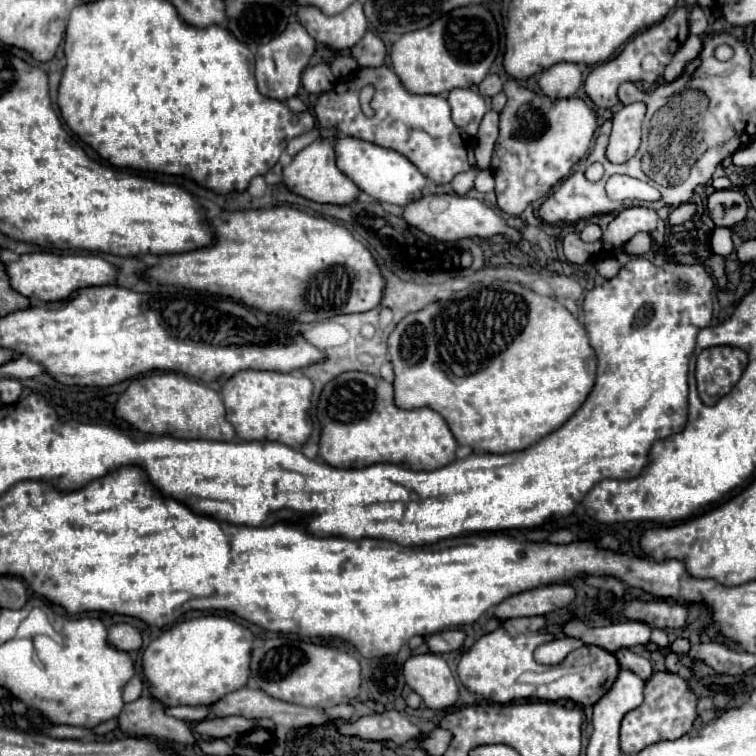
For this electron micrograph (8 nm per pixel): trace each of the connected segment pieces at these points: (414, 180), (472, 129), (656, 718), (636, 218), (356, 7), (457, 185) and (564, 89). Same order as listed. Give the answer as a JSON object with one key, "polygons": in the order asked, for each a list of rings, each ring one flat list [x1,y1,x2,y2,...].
{"polygons":[[[338,133,334,139,334,153,336,153,338,169,348,179,352,179,360,191,368,193,370,197,398,205,398,207,404,207,410,201,422,197,422,187,426,183,426,177,404,155,396,151]],[[452,89,448,93,448,103,452,107,452,121,474,137,482,117,488,111,484,97,472,89]],[[658,671,644,685,644,703,628,711,622,719,620,749,626,755,636,755,638,751,656,741,678,739,692,729,696,719,698,719,698,697,690,689,690,685,680,675]],[[628,207,620,211,604,231,602,241,620,245,628,239,632,239,638,231,654,231,658,223,658,213,654,209,646,207]],[[360,1,332,17,324,15,316,7,300,7,298,17,304,29,316,39,316,43,334,51,352,49,366,33,366,17]],[[472,167,470,171,456,175,456,179,452,181,452,189,454,189,454,193,458,193,458,195,466,195,466,193,474,187,474,177,478,175,478,171,480,171,478,167]],[[556,63,548,71,544,71,538,81,542,93,552,101,574,97,580,83,582,83,582,73,576,63]]]}

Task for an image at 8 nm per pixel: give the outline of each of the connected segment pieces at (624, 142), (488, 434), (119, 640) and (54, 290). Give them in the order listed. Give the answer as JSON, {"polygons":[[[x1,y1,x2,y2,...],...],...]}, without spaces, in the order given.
{"polygons":[[[644,103,624,105,612,117,612,133,606,147,606,159,612,163,624,163,640,147,640,129,644,121,646,107]],[[504,281,476,283,464,291,454,293,450,299,436,301,422,311,406,315,390,333,388,351,390,351,390,361,394,365,394,403,396,403,396,407,400,407,400,409,418,409,418,407,434,409,436,413,440,413,446,419,458,445,470,445,474,451,484,451,484,453,522,451,522,449,530,447,532,443,540,441,544,435,552,433,584,403,584,399,588,397,588,393,594,387,594,377,596,377,596,355,588,343,586,329,578,323,578,319,574,319,572,313,560,301,556,301,552,297,538,295,518,283,504,283]],[[118,623,118,625,110,627,108,639,114,647,120,647,122,651,136,651,142,647,142,637,140,637,138,629,128,623]],[[26,253,18,261,4,263,12,289,32,301,64,301,80,287,108,285,116,279,116,267,98,255,54,255,54,253]]]}

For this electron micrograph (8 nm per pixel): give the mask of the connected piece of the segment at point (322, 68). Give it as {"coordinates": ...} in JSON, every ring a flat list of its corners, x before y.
{"coordinates":[[326,63,312,65,302,73,302,85,308,93,330,91,334,87,334,83,336,83,336,77,332,75,332,71]]}

